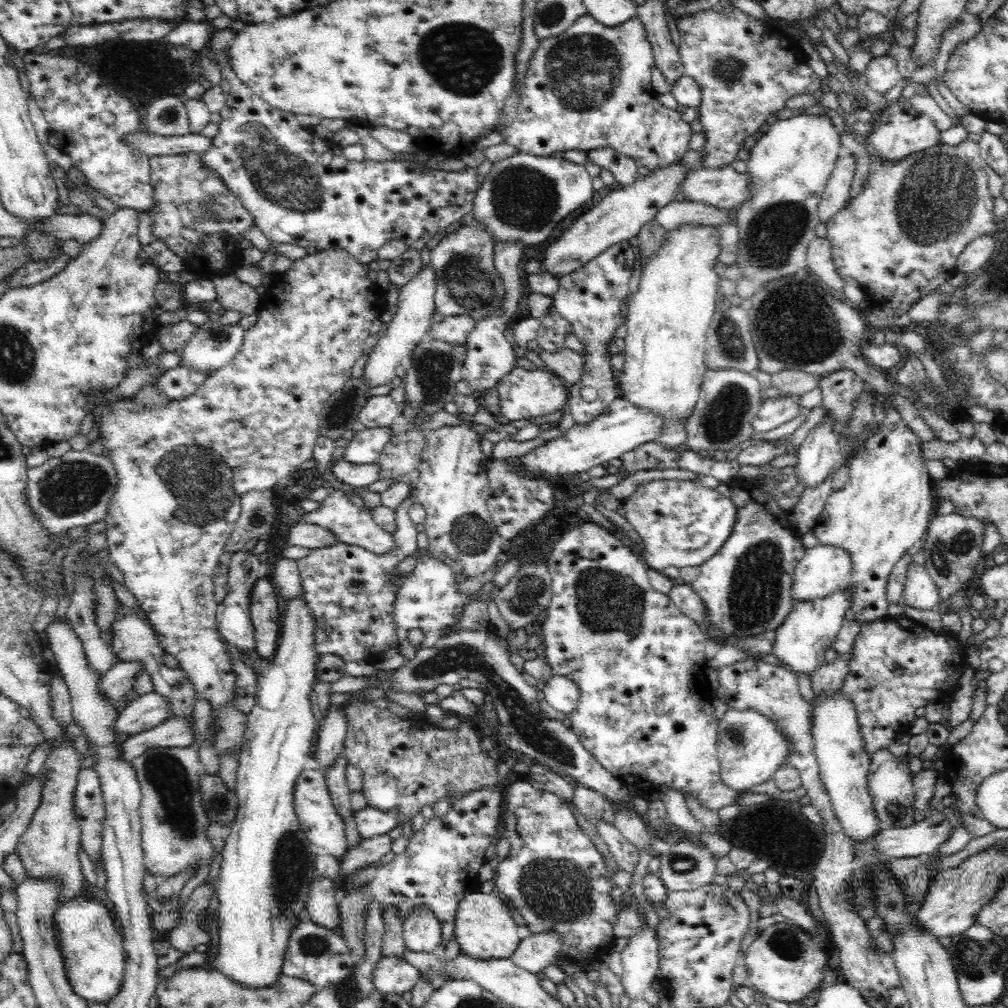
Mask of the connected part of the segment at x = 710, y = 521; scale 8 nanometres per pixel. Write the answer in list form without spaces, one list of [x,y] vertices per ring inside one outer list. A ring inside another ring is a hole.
[[[670,478],[651,480],[639,485],[631,496],[622,500],[622,503],[626,520],[642,538],[642,560],[647,568],[652,568],[660,573],[664,573],[664,568],[667,566],[699,567],[708,558],[712,558],[731,535],[733,524],[737,519],[737,507],[730,501],[730,498],[723,496],[716,489],[704,487],[698,478],[693,480],[671,480]]]

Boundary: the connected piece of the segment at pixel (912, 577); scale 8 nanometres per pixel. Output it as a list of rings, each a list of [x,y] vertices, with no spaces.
[[[912,562],[906,568],[903,601],[907,606],[916,607],[918,610],[935,609],[940,602],[938,587],[922,565]]]

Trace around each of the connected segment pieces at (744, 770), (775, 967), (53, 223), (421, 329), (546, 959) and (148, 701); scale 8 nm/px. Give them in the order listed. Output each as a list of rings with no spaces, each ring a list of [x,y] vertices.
[[[729,708],[719,720],[717,737],[721,779],[726,787],[735,792],[744,793],[753,786],[771,780],[791,756],[791,743],[780,727],[754,709]]]
[[[779,922],[758,933],[742,961],[748,971],[750,986],[774,1000],[792,1003],[806,998],[822,982],[822,970],[826,967],[828,956],[810,933],[800,927]]]
[[[54,213],[50,218],[42,219],[33,230],[50,234],[56,239],[77,240],[81,245],[92,242],[102,232],[102,221],[98,217],[82,213],[67,215]]]
[[[429,264],[418,272],[416,278],[400,288],[398,312],[388,324],[384,325],[379,341],[369,353],[364,367],[362,379],[370,385],[370,388],[391,382],[396,376],[395,368],[400,364],[400,360],[412,353],[427,336],[428,330],[434,324],[436,286],[438,286],[438,281],[436,281],[432,264]]]
[[[556,931],[532,933],[520,940],[510,960],[532,974],[541,975],[541,971],[559,956],[560,946],[562,946],[562,935]]]
[[[152,691],[133,701],[130,701],[119,711],[114,729],[121,734],[129,736],[154,728],[158,723],[164,722],[172,714],[168,699]]]

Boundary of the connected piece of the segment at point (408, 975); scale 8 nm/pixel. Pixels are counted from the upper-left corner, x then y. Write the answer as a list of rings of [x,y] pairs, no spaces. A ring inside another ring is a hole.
[[[380,957],[374,970],[372,983],[376,991],[402,995],[418,982],[421,972],[403,957]]]

